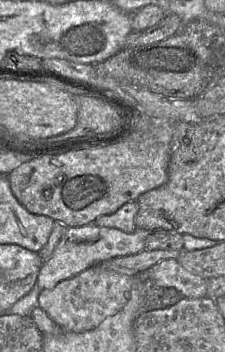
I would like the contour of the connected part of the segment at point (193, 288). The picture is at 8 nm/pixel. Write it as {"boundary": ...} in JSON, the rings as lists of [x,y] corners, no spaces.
{"boundary":[[[165,259],[150,267],[146,271],[146,279],[158,287],[174,288],[184,298],[198,299],[207,296],[209,279],[189,272],[176,259]]]}

